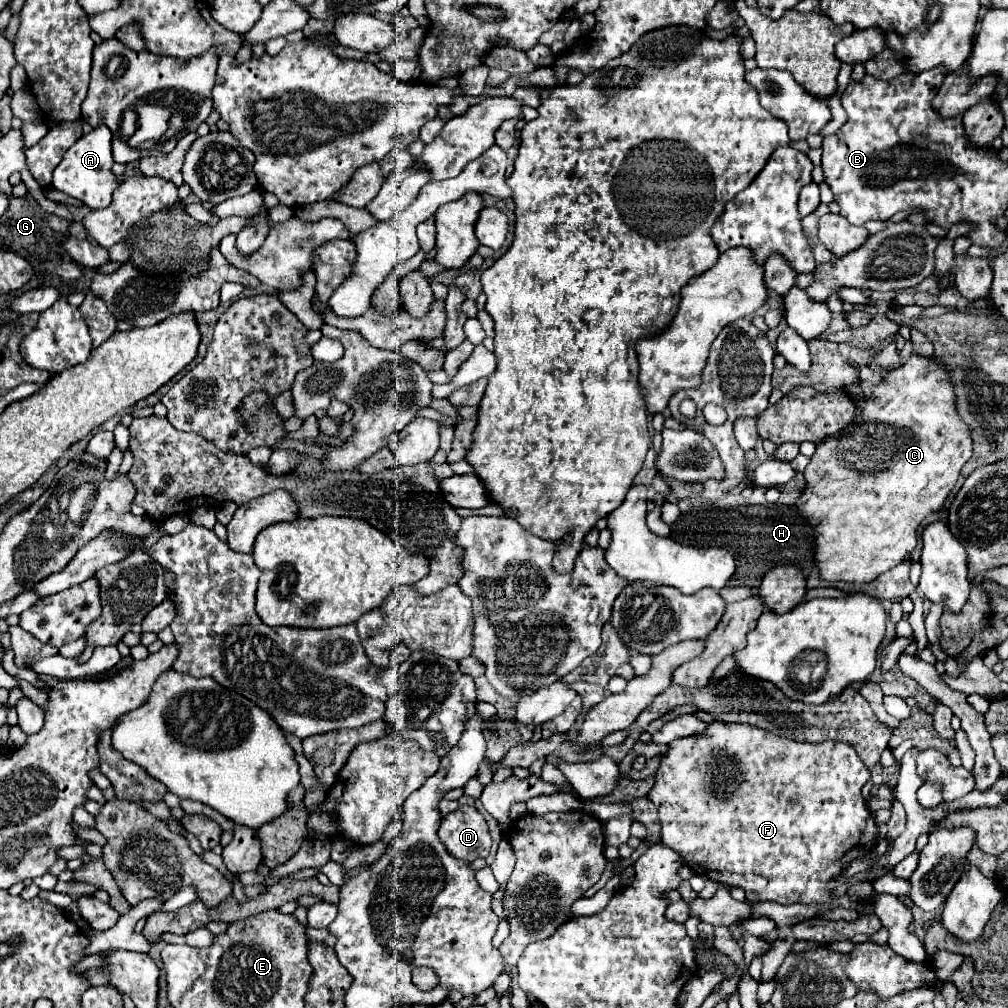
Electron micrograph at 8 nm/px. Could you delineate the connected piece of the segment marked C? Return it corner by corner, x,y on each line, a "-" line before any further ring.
913,354
901,368
897,368
897,372
893,372
893,376
889,376
889,380
883,380
879,386
875,386
873,394
869,398
865,398
861,412
857,414
857,420
853,420
853,424
849,424
849,428
845,428
845,432
839,432
837,436
823,440
823,444
817,444
817,450
811,456
809,466
805,468
807,488
797,502
797,508
819,530
815,536
815,542
817,542
815,544
815,562
819,568
819,576
823,580
843,580
843,582
863,584
863,582
871,582
871,578
877,578
879,574
887,572
889,568
895,568
901,560
905,560
913,552
913,548
917,546
919,524
929,514
937,512
943,506
945,498
949,496
949,492
953,490
953,486
959,478
963,464
971,458
971,452
973,452
971,432
969,432
969,426
961,420
961,416
957,412
957,396
955,396
953,380
949,378
949,368
937,356
927,358
927,356

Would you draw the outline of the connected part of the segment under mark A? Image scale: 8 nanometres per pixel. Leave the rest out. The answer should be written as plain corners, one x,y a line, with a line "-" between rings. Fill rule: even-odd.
99,124
89,134
83,134
63,156
61,164
53,172
53,186
89,208
105,208
111,200
113,188
119,184
119,180
111,174
111,130
105,128
105,124

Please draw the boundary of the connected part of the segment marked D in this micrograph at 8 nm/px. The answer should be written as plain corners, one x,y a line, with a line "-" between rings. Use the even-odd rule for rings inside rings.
459,806
455,812
447,814
441,822
439,838
449,854
469,862
485,858
491,848
487,820
475,806

